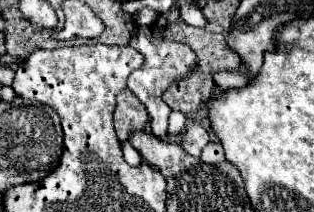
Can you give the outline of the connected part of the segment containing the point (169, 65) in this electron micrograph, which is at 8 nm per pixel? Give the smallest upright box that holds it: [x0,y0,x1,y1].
[128,26,196,140]

